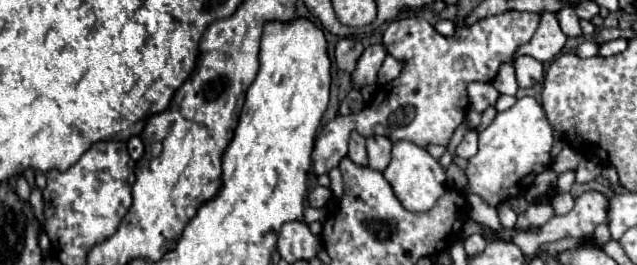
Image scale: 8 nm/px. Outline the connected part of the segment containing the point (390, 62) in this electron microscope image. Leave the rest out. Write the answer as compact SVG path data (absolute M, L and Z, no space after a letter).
M387 55L387 57L385 57L385 63L383 63L381 71L379 71L377 81L379 81L379 83L389 83L389 81L397 79L397 75L401 73L401 69L403 69L403 63L401 63L401 61L397 61L395 57Z

